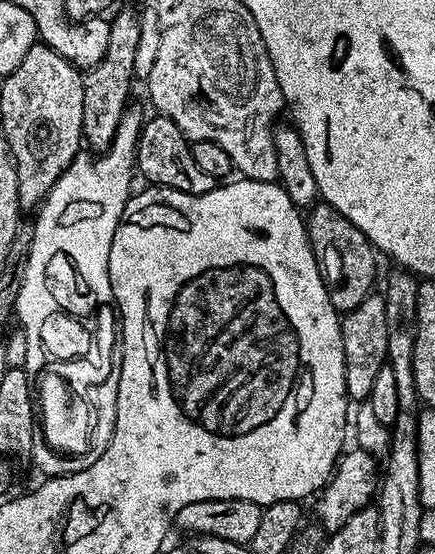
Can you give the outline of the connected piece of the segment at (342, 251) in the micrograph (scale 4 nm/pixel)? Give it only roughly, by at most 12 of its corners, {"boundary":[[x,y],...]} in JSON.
{"boundary":[[330,205],[307,228],[329,302],[349,313],[374,292],[373,244]]}

